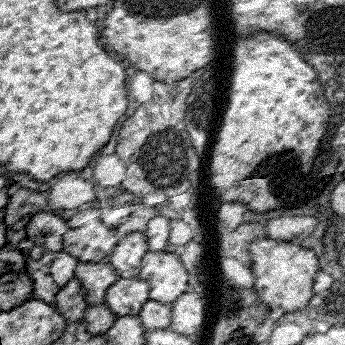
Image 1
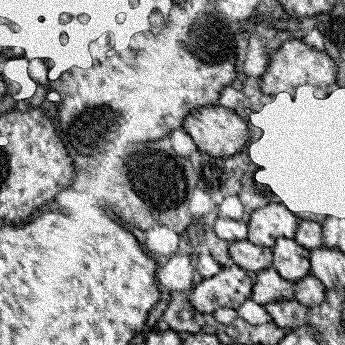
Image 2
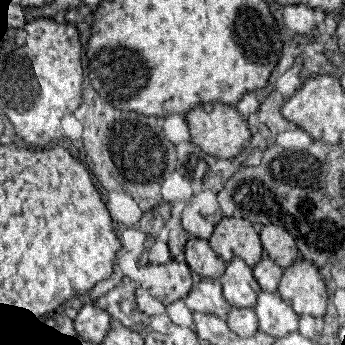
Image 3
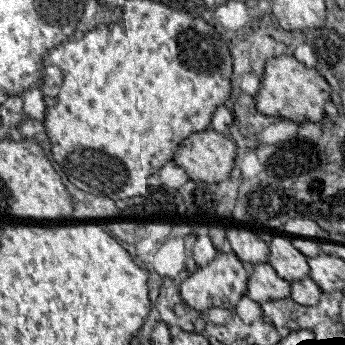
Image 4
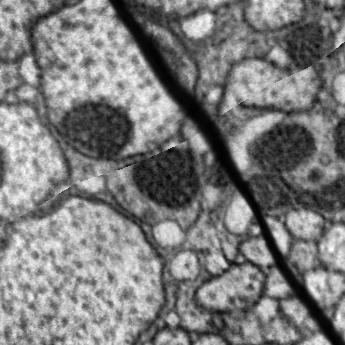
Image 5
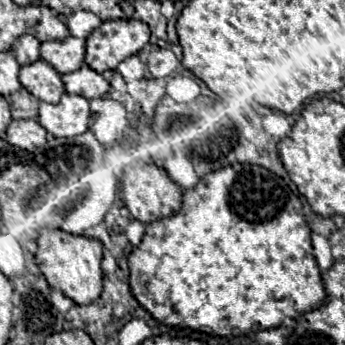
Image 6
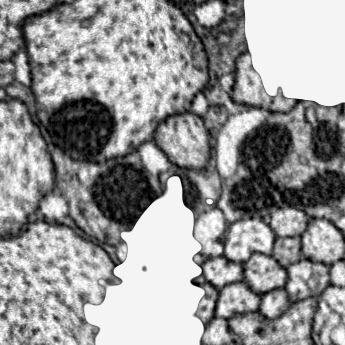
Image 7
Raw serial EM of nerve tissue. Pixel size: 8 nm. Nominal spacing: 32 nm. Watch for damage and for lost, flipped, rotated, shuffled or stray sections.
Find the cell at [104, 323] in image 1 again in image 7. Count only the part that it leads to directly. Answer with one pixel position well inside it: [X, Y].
[274, 304]

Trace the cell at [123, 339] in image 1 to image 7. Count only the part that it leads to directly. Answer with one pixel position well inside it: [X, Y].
[308, 280]

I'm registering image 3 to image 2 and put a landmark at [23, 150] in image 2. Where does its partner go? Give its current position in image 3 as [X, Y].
[47, 60]

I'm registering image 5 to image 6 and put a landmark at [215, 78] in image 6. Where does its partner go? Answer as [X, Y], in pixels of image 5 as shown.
[134, 242]

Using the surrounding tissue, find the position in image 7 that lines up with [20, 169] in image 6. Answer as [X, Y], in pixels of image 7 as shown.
[294, 183]

